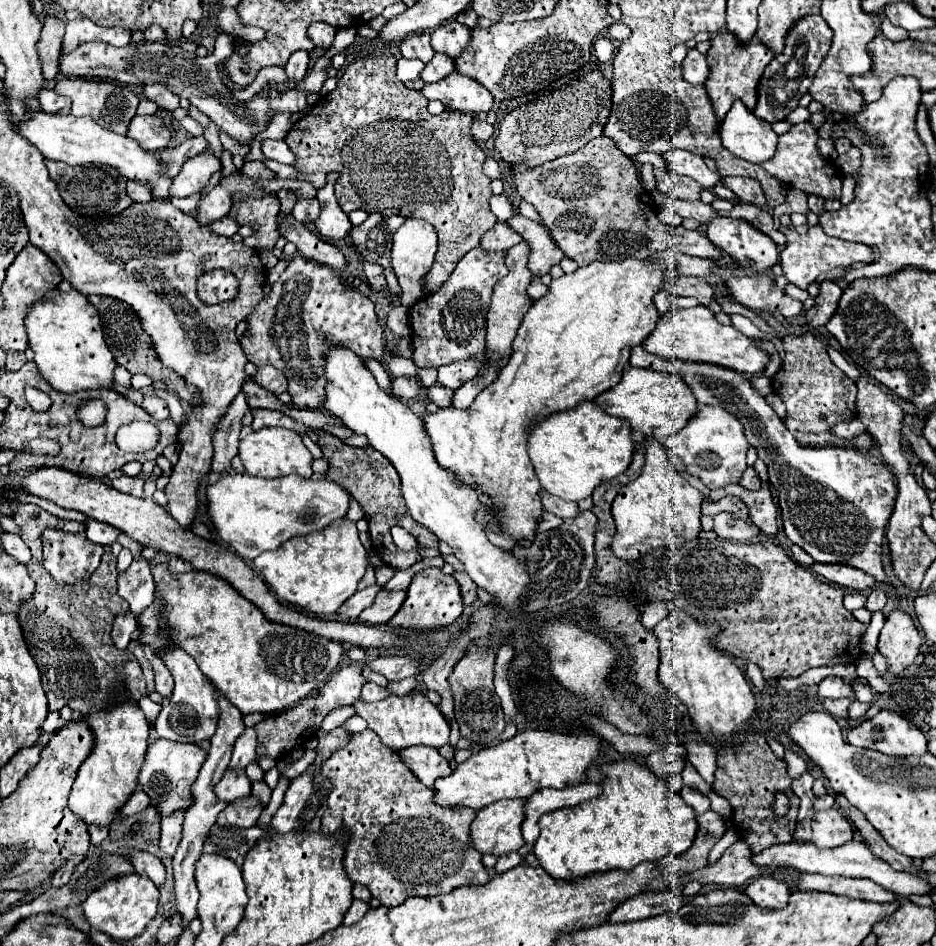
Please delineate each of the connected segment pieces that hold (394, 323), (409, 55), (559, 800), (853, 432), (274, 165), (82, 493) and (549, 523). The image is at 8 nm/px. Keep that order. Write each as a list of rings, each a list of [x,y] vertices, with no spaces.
[[[393,303],[393,309],[389,313],[387,327],[397,335],[397,337],[411,337],[412,329],[410,325],[409,309],[401,303]]]
[[[427,31],[425,33],[415,33],[407,39],[403,39],[399,49],[401,49],[401,55],[405,59],[421,59],[423,63],[429,63],[435,55],[435,51],[429,43],[429,33]]]
[[[581,783],[581,785],[571,785],[565,789],[539,789],[537,793],[533,793],[527,801],[525,801],[525,821],[521,823],[521,831],[523,831],[523,839],[525,843],[535,843],[535,839],[539,837],[539,817],[561,809],[561,807],[573,807],[579,805],[581,801],[593,799],[601,793],[599,785],[591,785],[591,783]]]
[[[853,419],[853,421],[845,421],[845,423],[835,425],[835,429],[833,429],[831,435],[833,435],[835,439],[849,441],[849,439],[855,439],[857,435],[863,435],[863,433],[867,433],[867,431],[865,431],[865,425],[861,425],[857,419]]]
[[[266,159],[264,164],[280,178],[297,178],[297,170],[292,165],[278,163],[277,161]]]
[[[43,467],[43,469],[29,471],[27,477],[25,477],[25,491],[29,495],[53,501],[53,503],[57,503],[65,509],[79,511],[79,513],[87,515],[89,519],[97,519],[97,521],[115,525],[119,531],[127,533],[131,539],[139,541],[145,547],[155,547],[155,549],[165,551],[169,555],[177,555],[177,557],[189,561],[195,569],[207,571],[211,575],[217,575],[217,577],[229,581],[245,599],[255,603],[269,621],[299,627],[299,629],[317,633],[321,637],[327,637],[327,639],[333,639],[333,641],[339,641],[339,643],[347,643],[347,645],[351,643],[351,645],[357,645],[357,647],[363,647],[363,649],[369,649],[369,647],[401,647],[403,645],[401,639],[397,639],[393,633],[387,633],[383,629],[361,625],[361,623],[337,623],[337,621],[315,619],[315,617],[303,615],[303,613],[279,603],[277,597],[271,595],[265,581],[245,561],[241,561],[241,557],[227,551],[223,545],[201,539],[193,531],[181,527],[169,515],[169,511],[165,507],[157,505],[151,499],[137,499],[133,495],[125,495],[125,493],[121,493],[121,491],[117,491],[117,489],[113,489],[113,487],[93,479],[93,477],[75,475],[75,473],[69,473],[65,469],[57,469],[57,467]]]
[[[545,511],[543,517],[541,517],[541,523],[539,523],[539,531],[545,533],[545,531],[549,531],[549,529],[557,529],[561,523],[563,523],[563,521],[561,521],[557,515],[553,517],[553,513],[547,513],[547,511]]]

